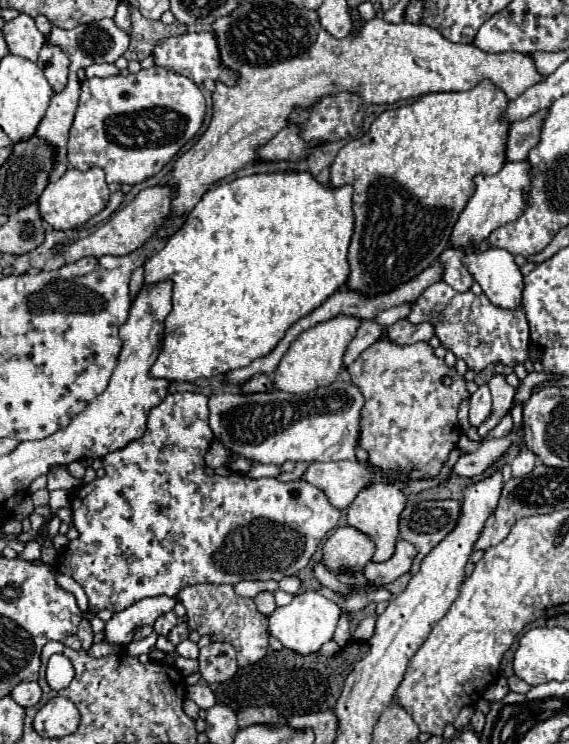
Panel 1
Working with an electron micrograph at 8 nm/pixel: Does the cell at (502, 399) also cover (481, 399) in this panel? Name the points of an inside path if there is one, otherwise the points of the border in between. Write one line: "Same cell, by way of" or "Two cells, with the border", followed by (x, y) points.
Two cells, with the border (478, 428), (490, 417), (492, 411), (492, 395), (487, 384)

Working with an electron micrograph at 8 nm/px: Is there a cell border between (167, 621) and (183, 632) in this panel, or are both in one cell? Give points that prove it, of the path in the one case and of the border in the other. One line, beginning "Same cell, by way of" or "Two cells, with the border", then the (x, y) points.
Two cells, with the border (167, 636), (169, 634), (169, 631), (171, 631), (171, 629), (173, 629), (173, 627), (175, 627), (175, 625), (177, 625), (177, 623), (180, 620)

